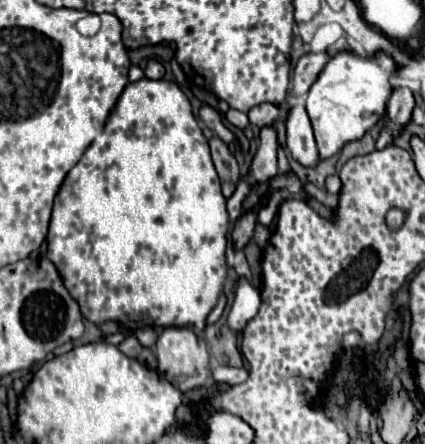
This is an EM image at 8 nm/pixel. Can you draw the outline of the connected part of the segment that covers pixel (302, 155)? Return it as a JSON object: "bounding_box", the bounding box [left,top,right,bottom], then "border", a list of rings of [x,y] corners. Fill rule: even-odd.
{"bounding_box":[286,98,320,166],"border":[[[296,98],[288,106],[286,116],[286,146],[294,160],[298,160],[304,166],[316,166],[320,162],[312,124],[304,108],[304,100]]]}

